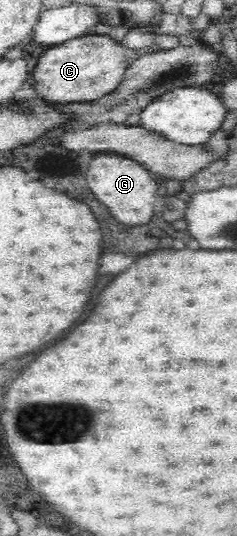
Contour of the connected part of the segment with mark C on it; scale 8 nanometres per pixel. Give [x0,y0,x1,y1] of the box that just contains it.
[30,33,129,103]

